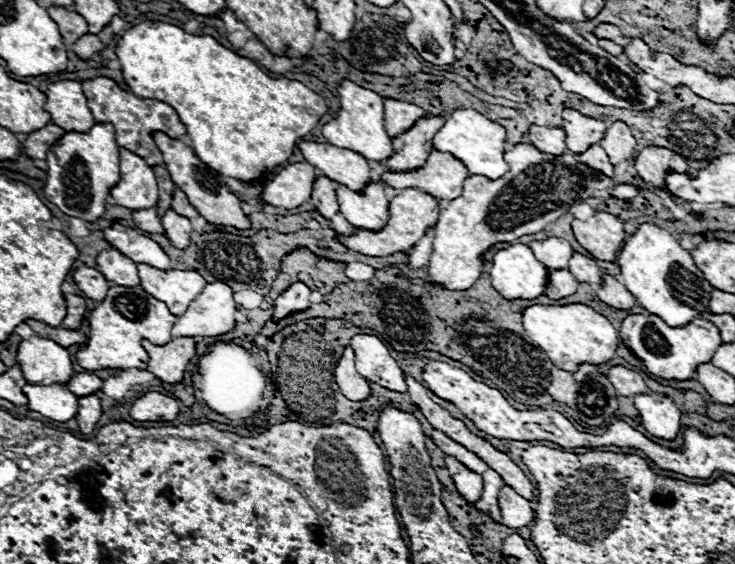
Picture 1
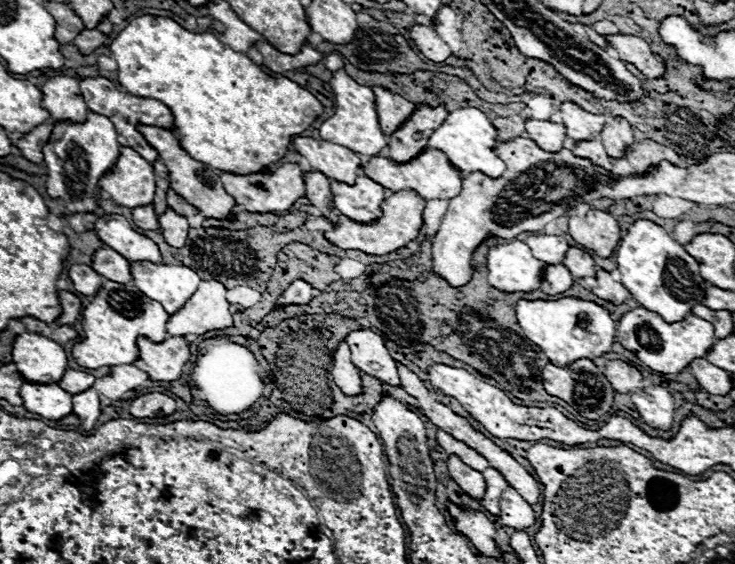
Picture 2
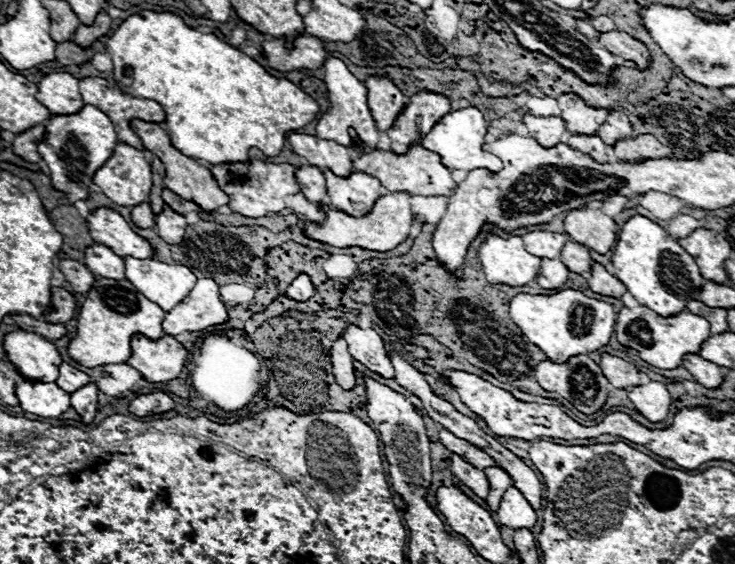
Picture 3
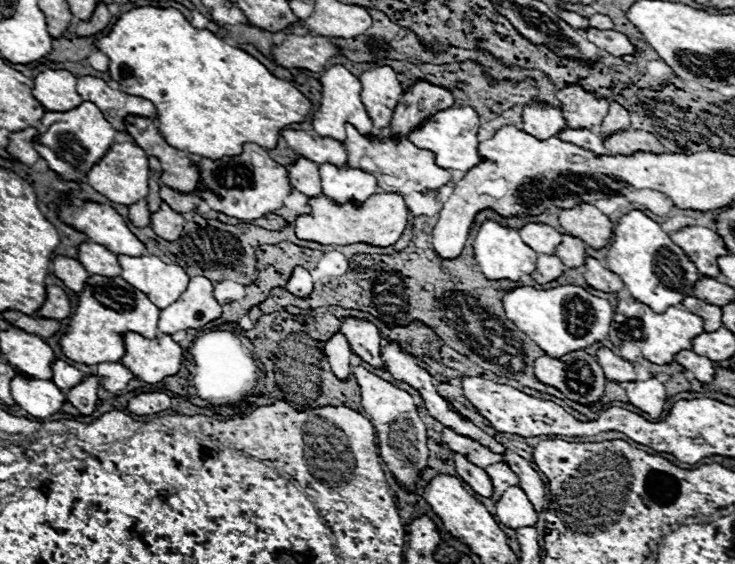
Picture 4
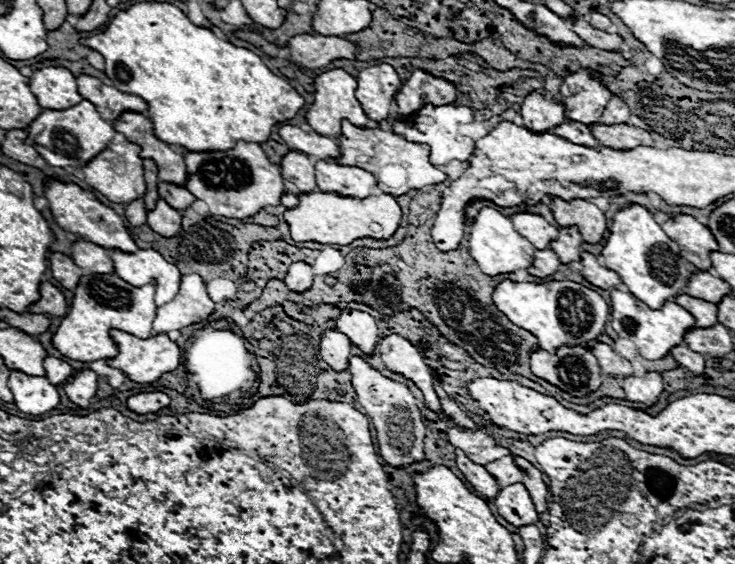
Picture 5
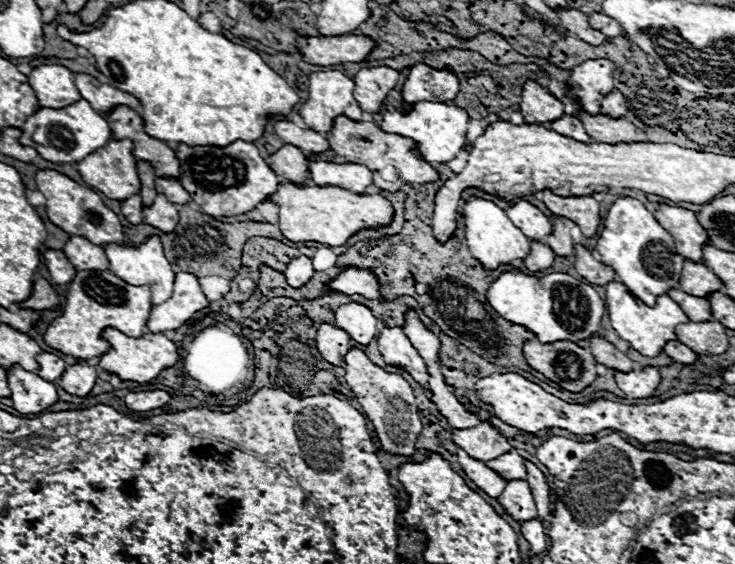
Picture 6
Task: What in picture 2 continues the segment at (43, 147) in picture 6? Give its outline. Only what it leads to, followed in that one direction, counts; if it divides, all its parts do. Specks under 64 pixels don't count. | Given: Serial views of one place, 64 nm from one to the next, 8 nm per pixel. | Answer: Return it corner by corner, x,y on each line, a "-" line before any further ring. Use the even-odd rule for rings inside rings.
92,110
86,112
84,122
54,122
54,130
50,134
48,144
52,146
58,158
44,158
48,166
48,194
52,198
62,198
66,208
72,212
90,212
96,210
96,186
104,172
108,172
118,160
118,140
116,128
106,118

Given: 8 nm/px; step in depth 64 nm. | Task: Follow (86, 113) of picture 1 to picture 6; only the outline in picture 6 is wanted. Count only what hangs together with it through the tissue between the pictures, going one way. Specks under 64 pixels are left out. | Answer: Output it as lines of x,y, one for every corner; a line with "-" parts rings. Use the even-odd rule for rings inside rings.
42,64
32,68
28,82
36,92
40,106
64,108
80,100
74,84
74,72
58,64
-
62,68
62,70
60,70

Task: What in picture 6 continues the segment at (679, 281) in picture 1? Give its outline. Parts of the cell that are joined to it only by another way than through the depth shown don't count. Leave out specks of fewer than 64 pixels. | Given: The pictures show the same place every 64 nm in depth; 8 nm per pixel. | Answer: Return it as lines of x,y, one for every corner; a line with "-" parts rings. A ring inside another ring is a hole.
630,196
618,198
606,212
596,240
596,250
602,256
602,262
610,266
618,280
642,302
652,306
656,296
666,294
674,286
678,288
684,258
676,252
672,236
658,224
642,202

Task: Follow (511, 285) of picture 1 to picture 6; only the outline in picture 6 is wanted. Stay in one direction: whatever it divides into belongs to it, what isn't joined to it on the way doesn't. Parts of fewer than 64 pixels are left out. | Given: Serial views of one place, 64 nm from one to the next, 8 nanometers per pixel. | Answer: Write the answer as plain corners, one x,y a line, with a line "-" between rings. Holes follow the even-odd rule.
468,196
462,206
462,222
464,222
464,234
466,234
466,246
472,252
474,258
478,258
486,270
494,270
500,264
510,264
512,260
524,260
530,252
528,238
512,224
512,220
506,216
506,212
496,206
490,200

